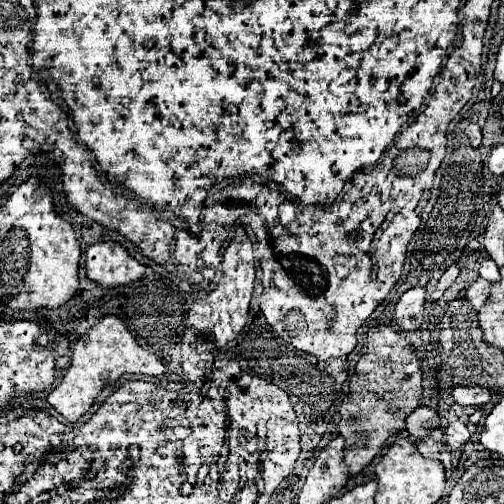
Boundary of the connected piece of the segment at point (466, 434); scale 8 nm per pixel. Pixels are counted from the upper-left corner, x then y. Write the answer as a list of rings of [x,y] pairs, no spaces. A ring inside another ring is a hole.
[[[454,422],[446,428],[446,444],[452,450],[458,450],[460,446],[464,446],[470,440],[470,430],[464,422]]]

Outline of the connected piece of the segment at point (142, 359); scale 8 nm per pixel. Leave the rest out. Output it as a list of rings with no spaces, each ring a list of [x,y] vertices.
[[[104,316],[84,338],[78,340],[72,354],[72,366],[68,368],[62,382],[48,396],[48,404],[68,422],[76,422],[92,408],[104,384],[114,384],[124,374],[162,376],[164,372],[166,366],[134,340],[134,336],[128,332],[126,324],[118,316]]]

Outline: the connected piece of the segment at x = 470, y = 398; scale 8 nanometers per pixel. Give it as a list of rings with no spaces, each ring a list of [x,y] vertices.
[[[456,386],[452,396],[462,406],[484,406],[492,400],[494,392],[484,386]]]

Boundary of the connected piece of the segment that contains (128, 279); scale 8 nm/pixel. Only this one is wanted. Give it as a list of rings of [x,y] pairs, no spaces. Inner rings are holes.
[[[98,242],[88,246],[86,250],[86,276],[88,280],[92,280],[94,284],[98,284],[100,288],[116,288],[116,286],[130,286],[132,282],[140,280],[144,276],[144,264],[138,262],[136,258],[132,258],[128,254],[128,250],[124,246],[120,246],[118,242]]]

